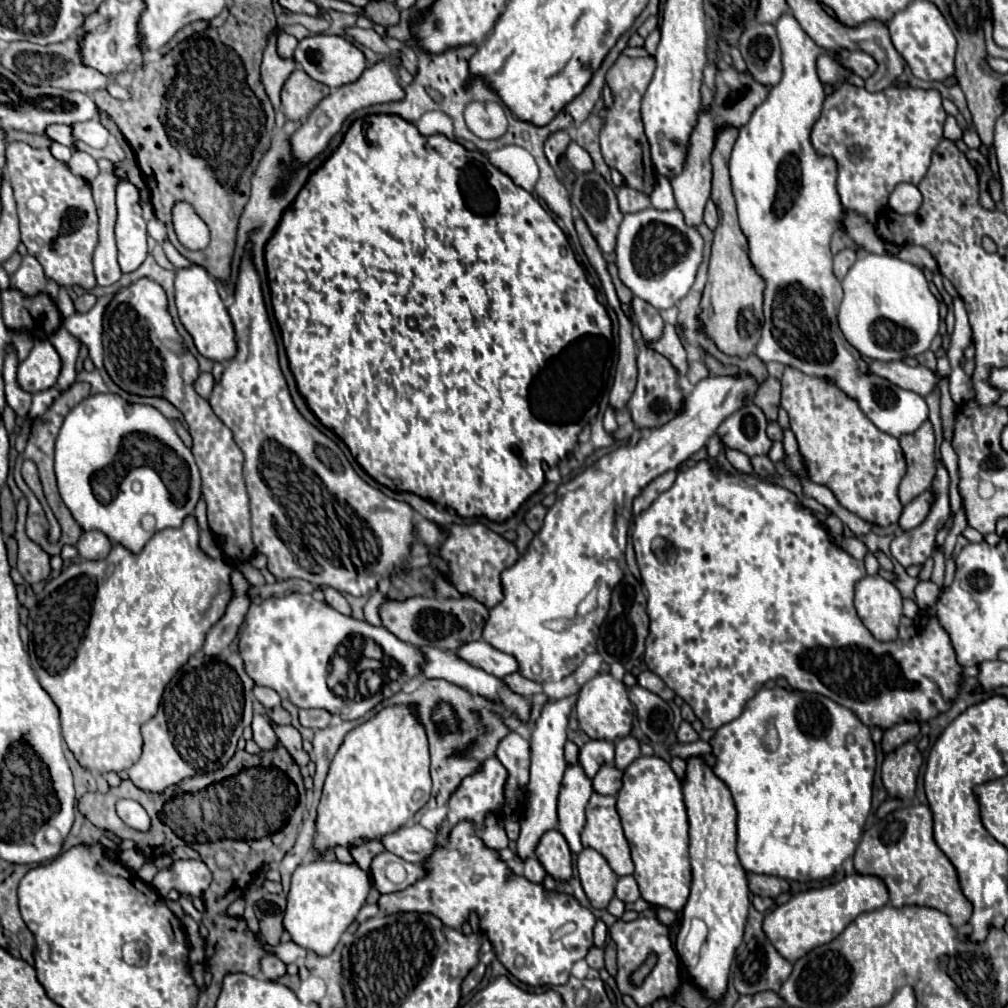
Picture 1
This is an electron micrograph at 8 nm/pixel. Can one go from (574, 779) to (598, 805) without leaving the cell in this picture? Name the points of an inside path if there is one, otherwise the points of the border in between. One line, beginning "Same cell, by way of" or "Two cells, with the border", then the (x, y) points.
Two cells, with the border (584, 847), (583, 842), (581, 842), (580, 835), (583, 831), (586, 822), (586, 807), (594, 791)

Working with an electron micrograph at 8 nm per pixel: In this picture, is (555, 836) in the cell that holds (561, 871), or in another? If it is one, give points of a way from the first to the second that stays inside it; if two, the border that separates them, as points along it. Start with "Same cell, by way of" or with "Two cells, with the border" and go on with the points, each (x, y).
Same cell, by way of (564, 848)

